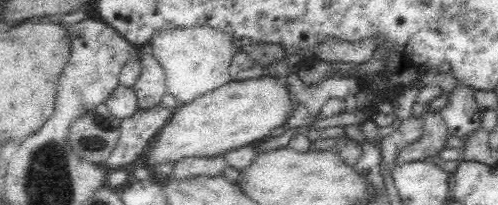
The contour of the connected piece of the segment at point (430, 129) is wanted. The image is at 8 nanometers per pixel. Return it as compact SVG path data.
M429 111L422 114L421 118L424 124L422 137L400 149L395 159L396 166L425 160L432 155L438 155L448 147L448 139L452 135L440 112Z

